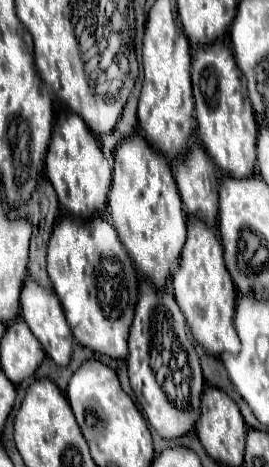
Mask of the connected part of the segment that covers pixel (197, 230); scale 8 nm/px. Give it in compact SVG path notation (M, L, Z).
M191 217L187 221L187 243L179 257L179 269L173 273L173 293L193 337L207 349L207 353L217 357L223 351L233 355L239 351L239 337L233 327L237 297L235 283L223 259L223 245L215 229L211 229L203 219Z

